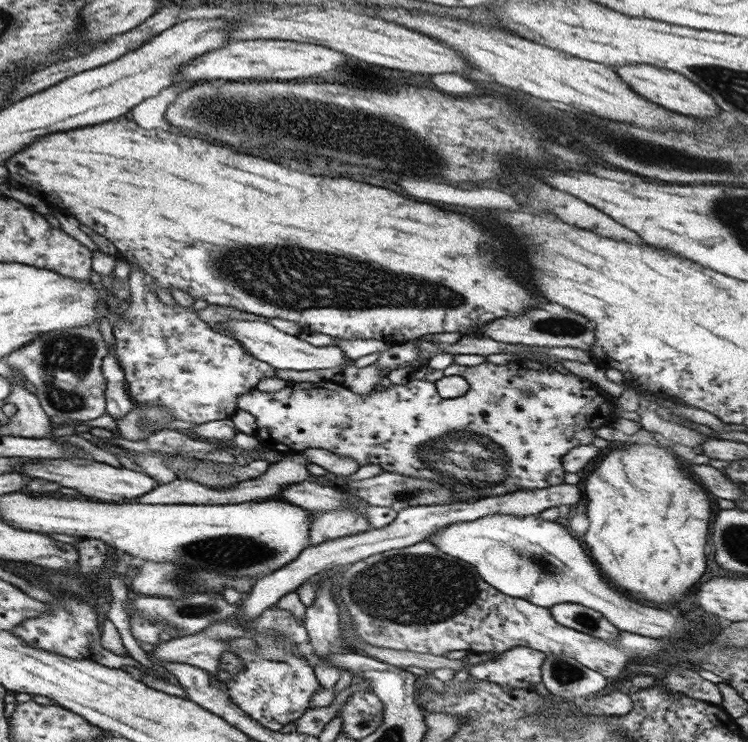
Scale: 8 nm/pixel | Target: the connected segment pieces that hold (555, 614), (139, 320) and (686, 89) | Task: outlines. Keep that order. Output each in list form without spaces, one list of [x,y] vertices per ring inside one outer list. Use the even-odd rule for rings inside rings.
[[[568,602],[553,604],[548,609],[551,618],[565,628],[583,632],[583,634],[588,634],[608,643],[616,643],[618,639],[618,628],[615,628],[597,611]]]
[[[130,265],[130,272],[128,275],[128,285],[130,296],[129,299],[123,303],[121,309],[119,309],[118,318],[112,325],[112,333],[114,336],[114,353],[115,360],[119,364],[119,368],[123,370],[123,382],[125,383],[125,390],[128,392],[128,398],[135,404],[139,406],[144,406],[151,408],[151,406],[156,406],[157,408],[165,408],[167,412],[172,414],[175,420],[184,420],[185,422],[194,422],[194,424],[204,424],[204,422],[211,422],[212,420],[221,420],[222,418],[230,419],[233,413],[236,412],[235,403],[237,403],[237,397],[247,393],[247,391],[255,388],[259,380],[262,378],[275,378],[275,369],[273,369],[269,364],[265,362],[256,360],[253,358],[246,350],[237,342],[233,337],[226,333],[219,332],[214,328],[209,328],[207,323],[201,321],[197,318],[195,312],[199,308],[205,308],[208,304],[205,300],[195,300],[191,303],[189,309],[181,307],[175,304],[173,307],[168,305],[163,305],[155,294],[149,292],[149,286],[143,281],[143,271],[141,267],[135,265]]]
[[[639,63],[616,65],[613,70],[633,92],[640,94],[643,99],[680,115],[707,117],[715,116],[721,111],[717,103],[706,92],[703,92],[700,86],[678,72]]]

